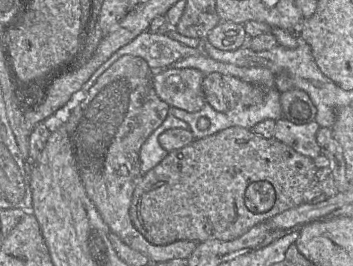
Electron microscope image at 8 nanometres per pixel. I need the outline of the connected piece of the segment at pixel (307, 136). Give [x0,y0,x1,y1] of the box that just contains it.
[274,118,322,159]

